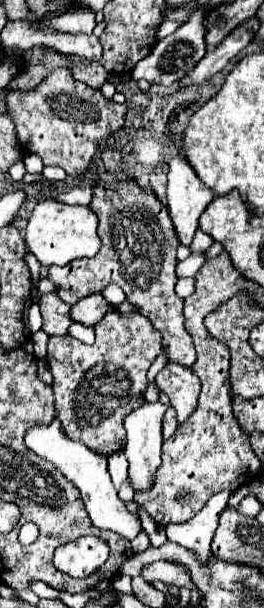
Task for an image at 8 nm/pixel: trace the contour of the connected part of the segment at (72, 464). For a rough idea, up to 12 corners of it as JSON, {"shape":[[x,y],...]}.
{"shape":[[58,419],[26,433],[30,451],[80,489],[92,523],[132,541],[142,531],[106,457]]}

